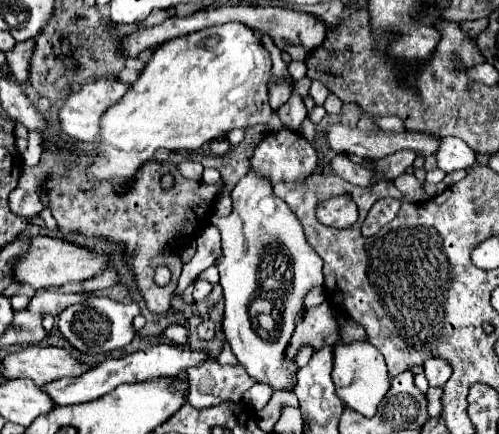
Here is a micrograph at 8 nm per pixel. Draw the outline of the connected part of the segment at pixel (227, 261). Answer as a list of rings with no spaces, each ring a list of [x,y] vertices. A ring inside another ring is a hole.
[[[252,172],[246,174],[236,188],[232,190],[232,214],[226,218],[212,218],[212,224],[220,228],[222,232],[222,256],[218,260],[218,270],[220,270],[220,284],[224,288],[224,334],[232,346],[234,356],[238,362],[246,368],[246,372],[256,378],[258,382],[266,382],[274,386],[276,390],[284,390],[288,384],[294,384],[294,374],[296,374],[296,364],[284,360],[284,350],[290,342],[290,336],[294,332],[296,320],[302,316],[304,310],[304,298],[310,292],[310,288],[318,288],[324,284],[324,274],[322,274],[322,264],[324,260],[312,250],[304,236],[304,228],[296,214],[292,214],[290,206],[278,198],[272,192],[272,186],[256,178]],[[264,250],[284,250],[292,262],[292,272],[294,280],[292,286],[288,288],[288,294],[284,298],[284,308],[280,314],[280,338],[278,340],[264,340],[250,322],[248,306],[254,298],[254,290],[260,286],[258,282],[258,264],[262,260]]]

